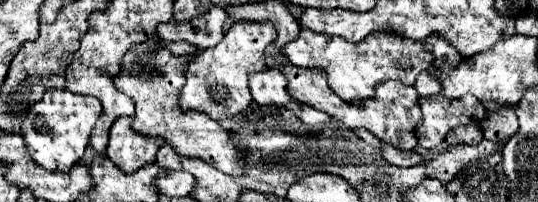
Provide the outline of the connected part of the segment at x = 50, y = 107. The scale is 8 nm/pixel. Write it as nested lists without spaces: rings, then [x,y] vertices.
[[[46,90],[44,98],[36,102],[22,122],[22,134],[28,142],[30,156],[46,170],[68,172],[76,162],[82,160],[90,132],[96,120],[102,114],[102,104],[98,98],[82,98],[80,94],[72,94],[70,90]]]

